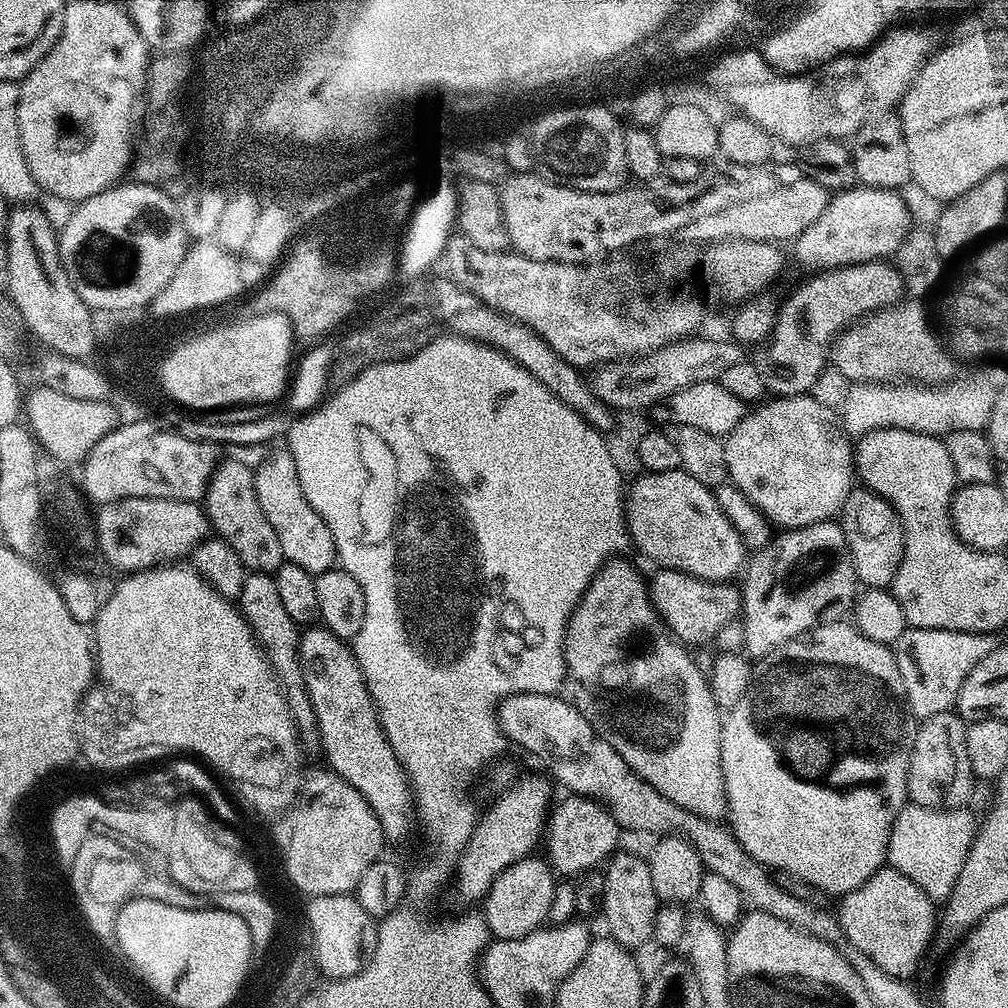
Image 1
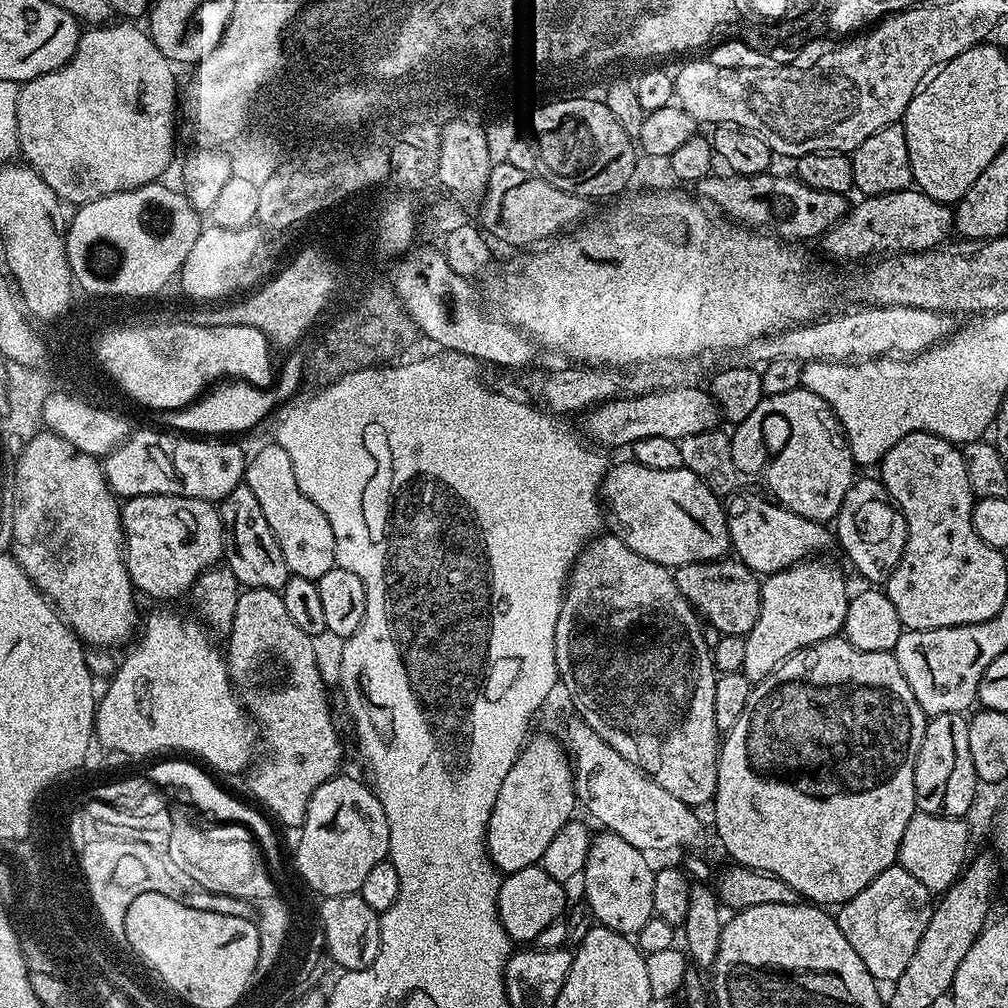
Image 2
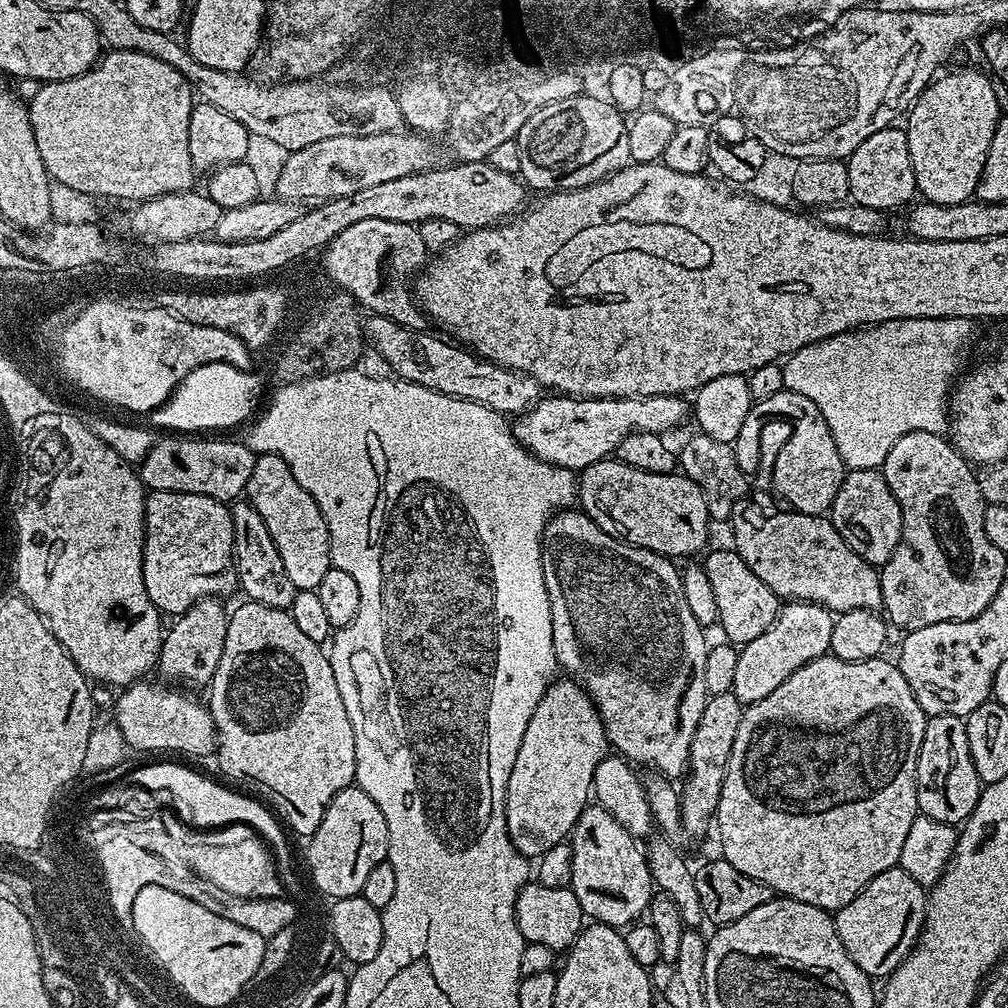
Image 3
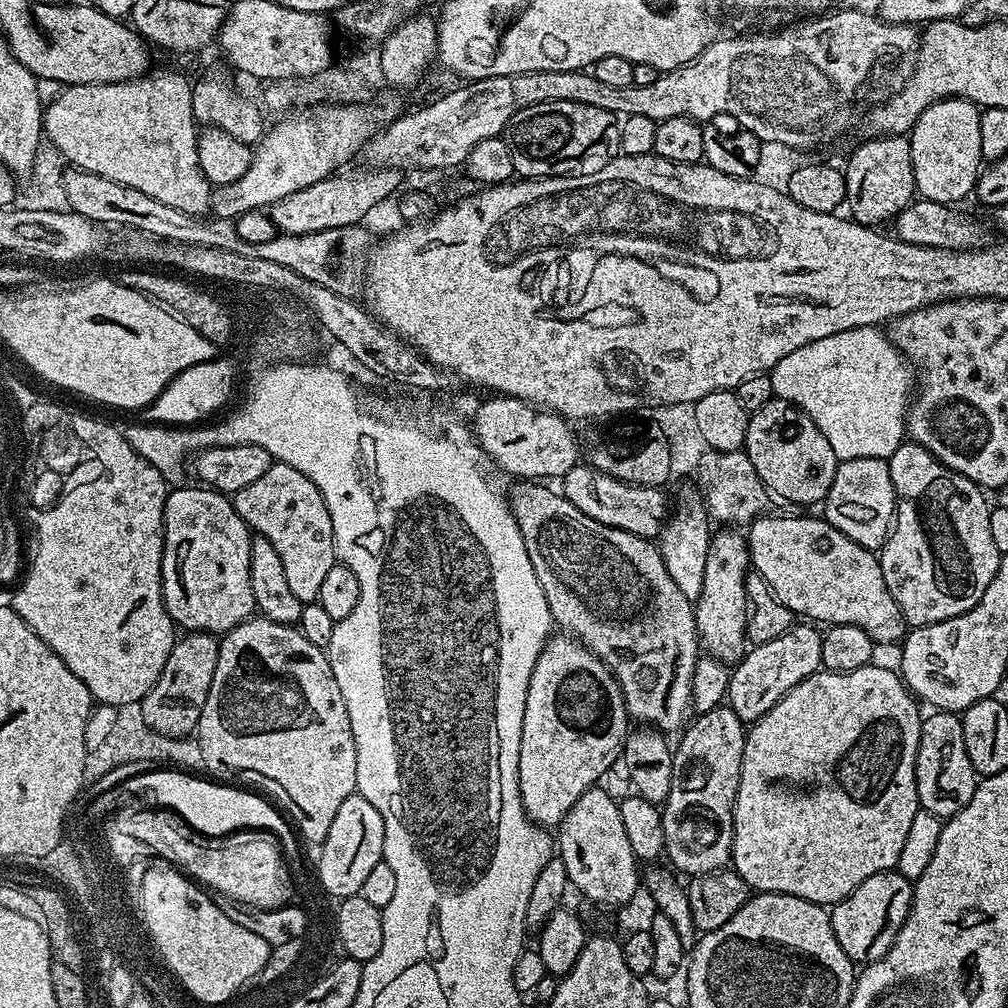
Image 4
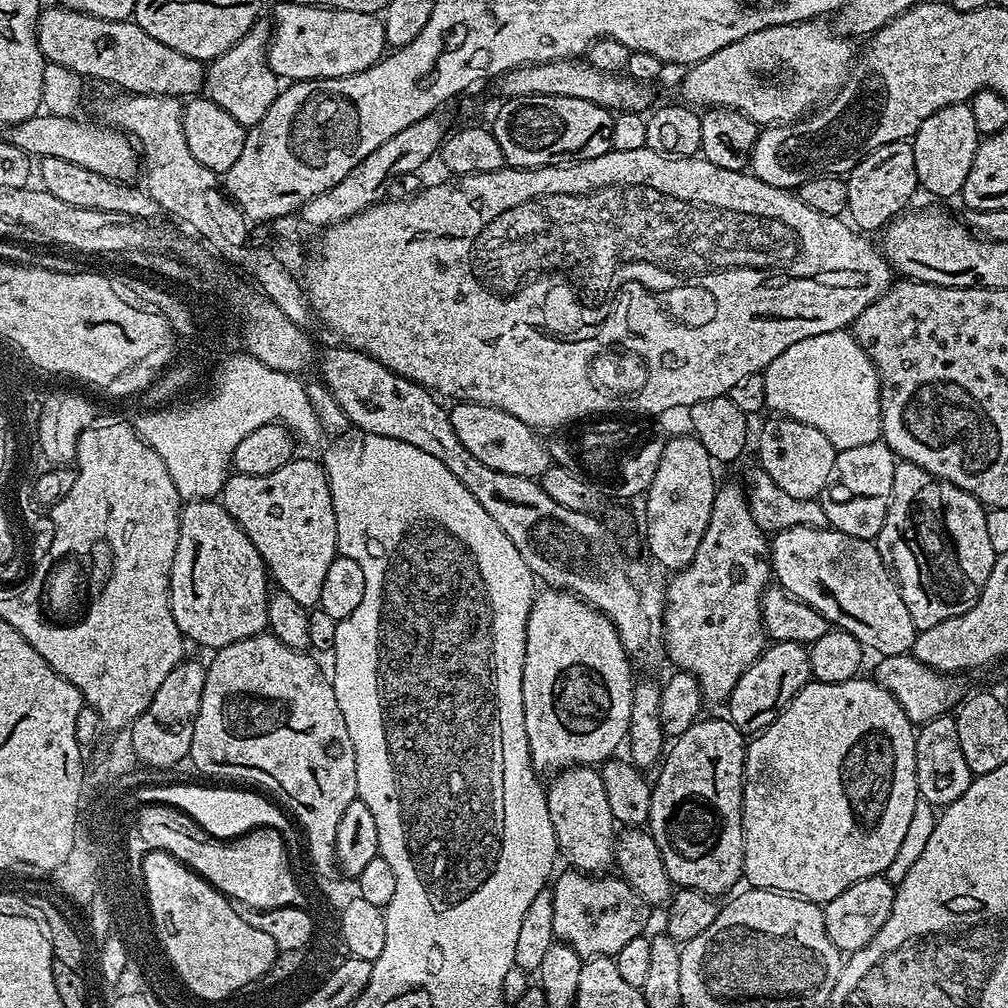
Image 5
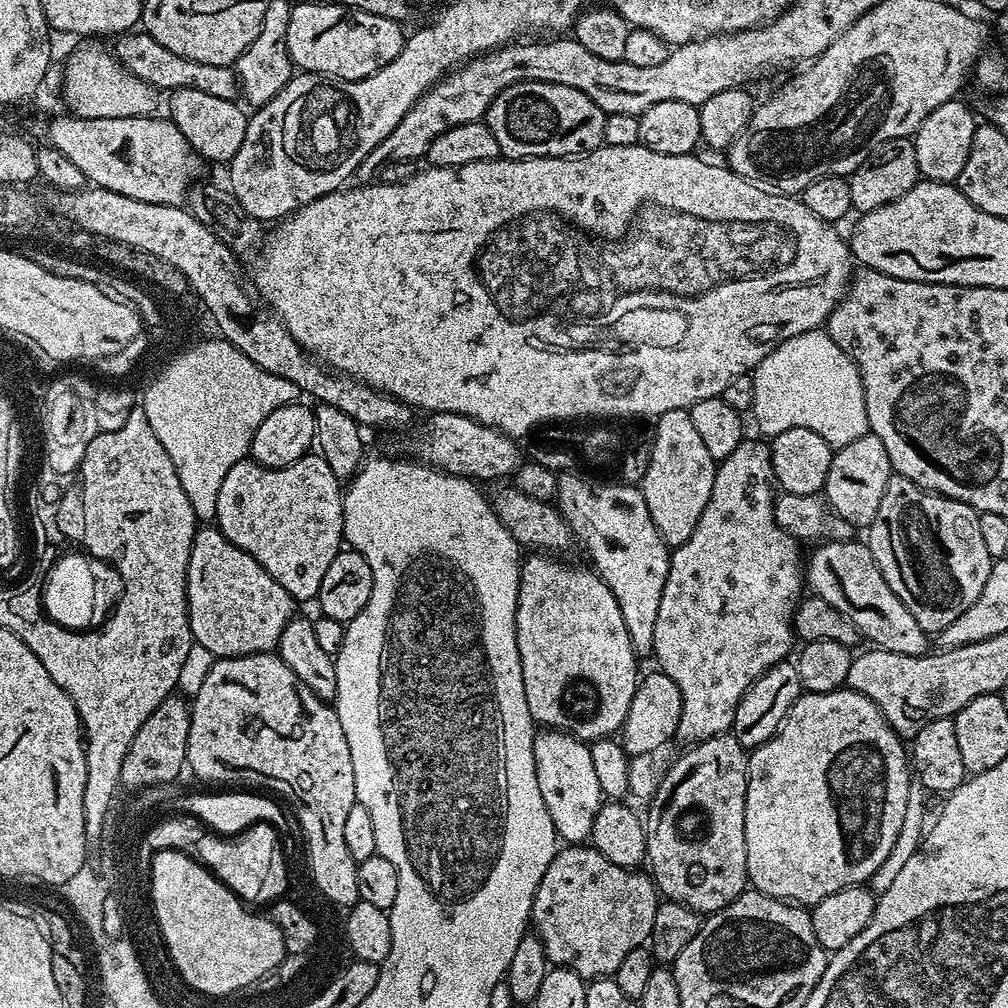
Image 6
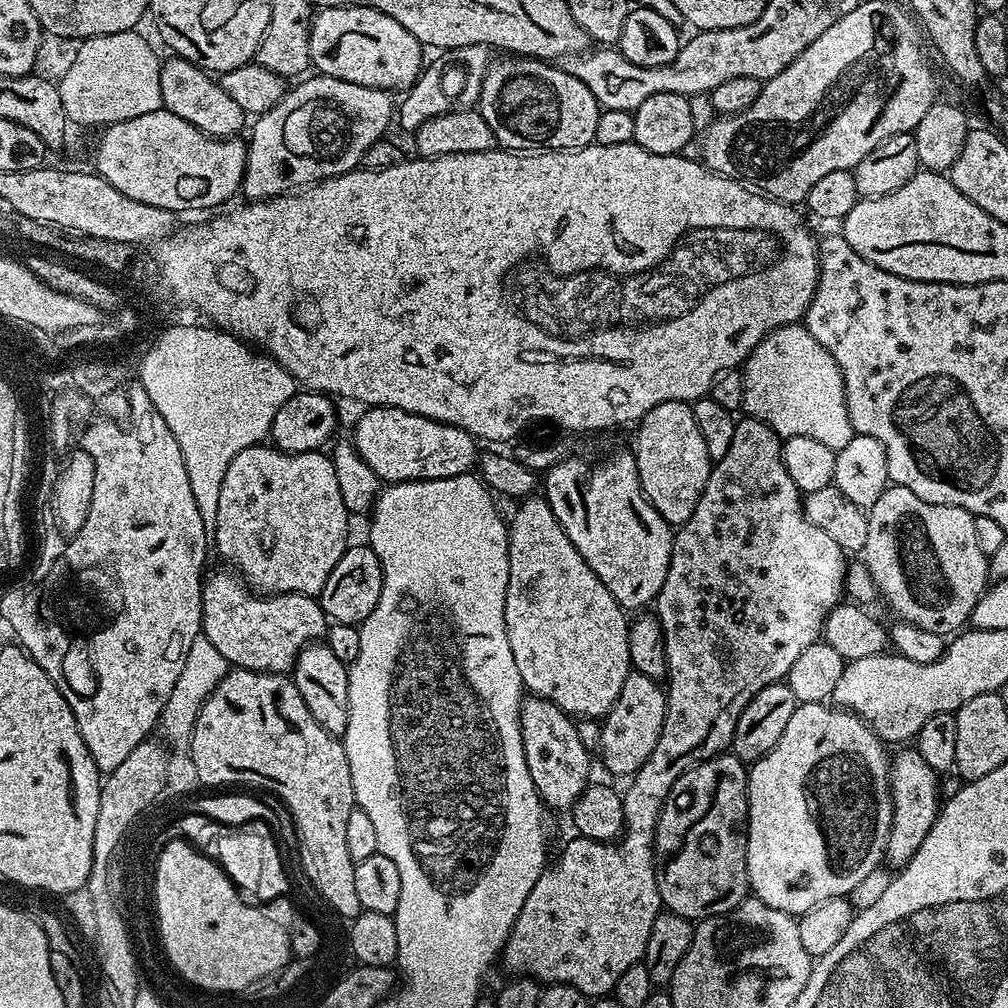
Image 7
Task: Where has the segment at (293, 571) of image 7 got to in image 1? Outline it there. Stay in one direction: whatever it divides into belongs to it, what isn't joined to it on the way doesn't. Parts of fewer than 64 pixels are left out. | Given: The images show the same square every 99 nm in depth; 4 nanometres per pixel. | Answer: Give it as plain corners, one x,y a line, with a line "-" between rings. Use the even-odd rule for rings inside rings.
281,450
264,460
254,468
254,490
258,494
258,502
262,506
262,514
266,514
274,534
278,534
278,542
282,545
285,561
294,563
317,577
328,571
337,563
336,543
330,534
330,526
306,502
306,494
302,494
302,482
298,482
298,470
292,453

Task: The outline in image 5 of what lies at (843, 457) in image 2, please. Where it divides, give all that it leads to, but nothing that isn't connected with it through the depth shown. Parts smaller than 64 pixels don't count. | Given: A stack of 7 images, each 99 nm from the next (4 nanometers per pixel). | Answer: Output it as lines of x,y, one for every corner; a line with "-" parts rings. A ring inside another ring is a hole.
788,416
768,418
760,428
760,441
756,448
760,451
759,467
764,469
770,478
786,494
794,494
794,498
814,500
826,486
826,477
834,467
837,448
832,445
830,438
822,434
822,430
814,430
814,426
806,426
806,422
791,420

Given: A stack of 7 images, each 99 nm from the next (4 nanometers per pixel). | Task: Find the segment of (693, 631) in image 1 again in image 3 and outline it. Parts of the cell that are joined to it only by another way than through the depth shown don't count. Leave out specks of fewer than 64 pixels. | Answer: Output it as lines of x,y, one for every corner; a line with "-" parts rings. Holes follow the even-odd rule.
720,548
717,552
709,551
703,557
702,567
706,570
706,578
710,580
710,587
714,590
714,602
718,602
718,628
724,631
723,639
733,646
743,646
754,642
758,634
766,634
770,626
778,618
782,607
779,596
746,566
744,559
735,550
728,552

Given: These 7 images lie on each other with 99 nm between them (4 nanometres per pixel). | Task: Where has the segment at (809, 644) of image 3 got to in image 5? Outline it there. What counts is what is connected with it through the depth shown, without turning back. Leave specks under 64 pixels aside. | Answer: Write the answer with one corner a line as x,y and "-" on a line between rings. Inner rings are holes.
772,642
765,647
764,652
738,678
738,686
728,696
726,701
727,719
731,720
736,729
745,734
759,734
766,726
778,718
785,708
798,694
798,690
809,683
812,671
808,648
798,642

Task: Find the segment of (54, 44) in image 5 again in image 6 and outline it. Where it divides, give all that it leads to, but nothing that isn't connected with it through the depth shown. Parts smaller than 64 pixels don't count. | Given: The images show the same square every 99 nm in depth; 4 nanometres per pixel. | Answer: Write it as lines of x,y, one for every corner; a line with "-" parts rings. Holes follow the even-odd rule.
133,30
121,35
116,42
114,55
122,67
155,90
189,88
190,90
202,90
202,94
211,94
213,98
237,99
238,81
235,71
227,64
210,66
206,62
194,62
190,58
182,58
178,54
174,54
174,50
166,50
166,46
162,46
162,42
158,42
143,30

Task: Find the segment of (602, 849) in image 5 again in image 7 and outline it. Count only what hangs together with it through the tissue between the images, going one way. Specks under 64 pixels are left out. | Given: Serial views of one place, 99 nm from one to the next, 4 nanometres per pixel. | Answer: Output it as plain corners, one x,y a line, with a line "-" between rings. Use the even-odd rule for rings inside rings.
529,695
520,706
520,729
522,750
526,754
526,770
530,770
530,778
541,801
549,809
571,809
574,801
590,783
588,777
590,753
578,738
576,720
558,706
554,706
554,702

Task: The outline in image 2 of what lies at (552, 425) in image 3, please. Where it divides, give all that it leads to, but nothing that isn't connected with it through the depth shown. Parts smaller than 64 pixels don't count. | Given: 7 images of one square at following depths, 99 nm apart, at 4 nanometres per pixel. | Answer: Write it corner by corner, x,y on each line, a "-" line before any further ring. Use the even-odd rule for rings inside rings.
693,386
661,388
654,392
645,392
643,396
629,396
607,400
598,404
587,413
588,432
597,440
597,445
605,449
630,446
638,438
670,438
680,441
690,438
690,434
711,432
717,427
716,420
721,419
720,409
712,399
711,391

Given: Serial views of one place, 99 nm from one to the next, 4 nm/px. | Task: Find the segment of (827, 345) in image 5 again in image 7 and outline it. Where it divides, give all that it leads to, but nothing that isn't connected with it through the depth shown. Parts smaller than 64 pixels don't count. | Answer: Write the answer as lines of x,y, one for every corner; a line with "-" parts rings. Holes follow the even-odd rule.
803,323
773,328
749,354
742,371
743,411
751,419
770,425
777,436
814,438
837,450
852,440
854,433
838,362
814,342

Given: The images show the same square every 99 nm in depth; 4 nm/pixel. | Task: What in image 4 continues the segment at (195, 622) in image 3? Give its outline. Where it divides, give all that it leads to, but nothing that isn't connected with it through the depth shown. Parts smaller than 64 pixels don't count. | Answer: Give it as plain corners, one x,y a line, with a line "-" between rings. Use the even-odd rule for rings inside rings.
189,631
177,639
170,658
162,666
162,674
139,703
142,718
150,730
175,738
188,738
195,733
202,706
206,706
206,694
210,694
210,682
214,682
219,649
220,640
211,632

